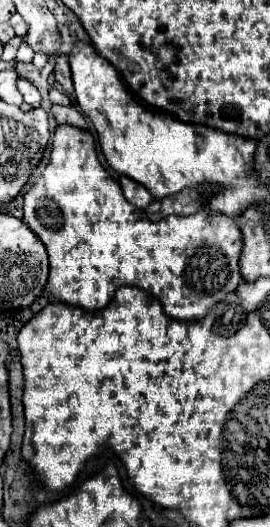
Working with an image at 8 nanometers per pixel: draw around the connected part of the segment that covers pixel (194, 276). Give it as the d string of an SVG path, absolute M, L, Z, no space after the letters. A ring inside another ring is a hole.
M72 125L56 127L50 163L24 195L24 223L38 235L48 251L50 275L46 289L52 299L78 305L84 311L104 309L120 287L134 285L158 297L168 317L194 323L206 317L242 283L238 265L242 233L234 221L206 221L206 213L202 211L188 217L170 215L158 223L146 221L140 217L140 211L122 197L120 185L100 165L92 135Z

